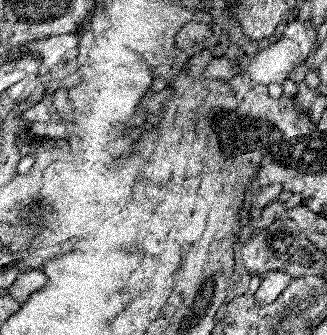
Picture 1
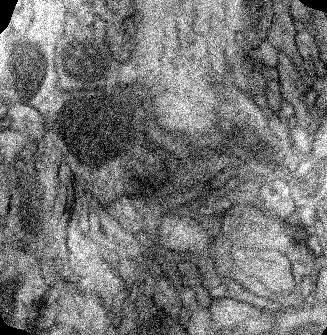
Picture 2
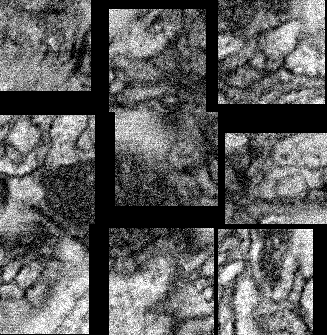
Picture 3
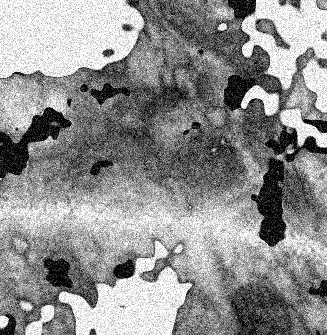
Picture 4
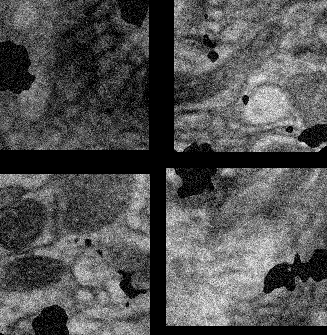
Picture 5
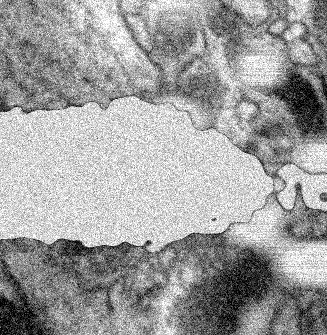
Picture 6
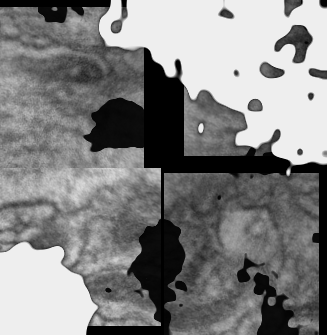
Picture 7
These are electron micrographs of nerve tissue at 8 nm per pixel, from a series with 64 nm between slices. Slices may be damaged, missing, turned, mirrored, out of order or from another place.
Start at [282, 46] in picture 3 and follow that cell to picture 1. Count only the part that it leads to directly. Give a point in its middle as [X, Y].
[305, 32]

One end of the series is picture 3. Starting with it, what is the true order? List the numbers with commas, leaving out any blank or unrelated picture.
3, 2, 5, 4, 6, 7, 1

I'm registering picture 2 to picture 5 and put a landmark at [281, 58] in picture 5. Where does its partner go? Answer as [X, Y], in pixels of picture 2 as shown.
[36, 287]

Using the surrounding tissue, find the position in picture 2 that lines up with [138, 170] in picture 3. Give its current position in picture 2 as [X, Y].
[106, 142]

